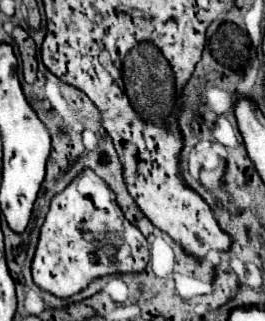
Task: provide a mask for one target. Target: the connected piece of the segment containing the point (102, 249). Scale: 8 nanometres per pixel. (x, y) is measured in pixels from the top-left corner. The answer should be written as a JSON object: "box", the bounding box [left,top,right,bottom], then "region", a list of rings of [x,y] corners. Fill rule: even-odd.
{"box":[33,168,150,296],"region":[[[85,168],[81,176],[51,202],[33,260],[33,280],[47,292],[71,296],[93,280],[95,268],[91,266],[95,262],[103,264],[103,268],[111,268],[111,260],[115,260],[115,268],[119,268],[119,272],[141,272],[149,258],[150,247],[145,236],[125,220],[121,208],[115,204],[115,194],[111,194],[107,184],[91,169]],[[85,230],[95,236],[93,244],[87,244],[81,238]]]}

